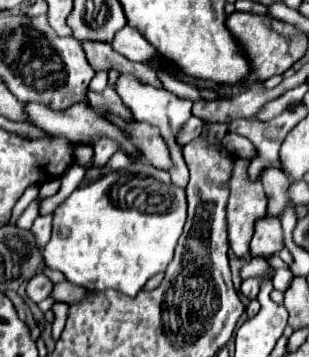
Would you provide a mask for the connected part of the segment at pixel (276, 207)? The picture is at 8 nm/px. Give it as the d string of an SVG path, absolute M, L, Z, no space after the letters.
M268 167L262 171L262 183L270 195L270 213L280 215L286 201L290 201L290 197L288 197L290 179L288 179L288 175L284 175L280 169Z

